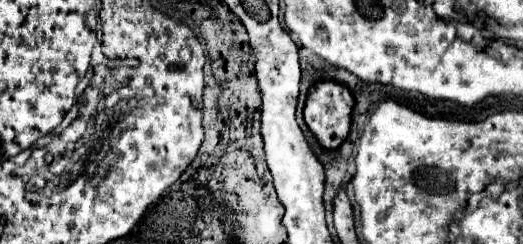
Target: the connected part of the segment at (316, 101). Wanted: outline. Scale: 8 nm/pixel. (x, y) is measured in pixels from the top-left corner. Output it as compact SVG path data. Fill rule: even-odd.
M323 80L309 88L305 122L325 150L339 148L347 138L353 106L353 94L339 82Z

